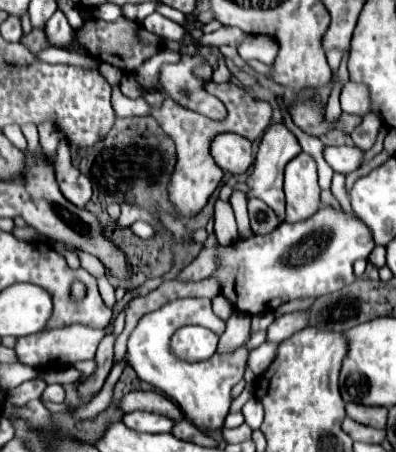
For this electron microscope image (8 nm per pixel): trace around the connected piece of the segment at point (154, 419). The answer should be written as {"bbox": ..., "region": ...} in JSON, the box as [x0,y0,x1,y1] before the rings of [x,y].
{"bbox":[123,411,173,433],"region":[[[133,411],[123,415],[123,423],[129,429],[143,431],[143,433],[169,433],[173,429],[173,421],[157,415],[157,413],[147,413],[147,411]]]}

